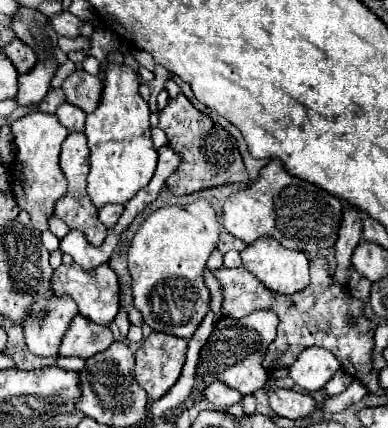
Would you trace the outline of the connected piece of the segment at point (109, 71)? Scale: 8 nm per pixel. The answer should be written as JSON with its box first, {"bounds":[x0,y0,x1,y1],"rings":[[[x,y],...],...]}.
{"bounds":[84,63,158,207],"rings":[[[102,63],[102,97],[98,107],[86,117],[84,135],[90,149],[88,195],[96,207],[108,203],[124,205],[138,193],[156,171],[158,153],[150,139],[150,111],[148,103],[138,93],[138,73],[128,65]]]}

